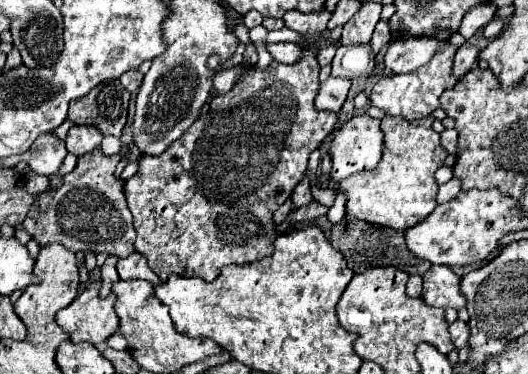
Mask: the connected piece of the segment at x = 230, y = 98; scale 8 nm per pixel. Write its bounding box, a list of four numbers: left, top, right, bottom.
[126,51,338,281]

